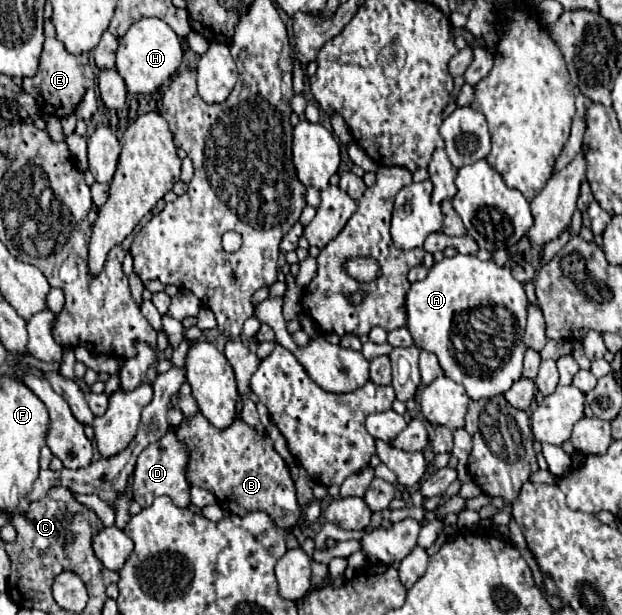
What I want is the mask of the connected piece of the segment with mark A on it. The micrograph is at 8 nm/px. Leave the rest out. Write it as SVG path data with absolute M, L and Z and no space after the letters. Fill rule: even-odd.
M458 253L458 255L450 257L450 259L442 259L440 263L434 263L434 267L428 271L424 281L412 283L412 287L410 287L408 295L406 295L406 319L408 319L406 327L412 333L416 347L434 353L438 357L438 361L440 361L440 367L442 367L444 375L450 377L452 381L460 383L466 389L466 393L470 395L470 399L486 399L486 397L494 397L494 395L506 393L522 375L522 359L524 359L524 351L526 351L526 347L522 343L524 325L526 325L526 309L528 309L528 299L526 299L524 287L522 287L520 281L516 281L512 277L510 269L498 267L492 259L480 261L476 255L460 255ZM482 305L488 305L488 307L502 305L514 315L518 329L516 329L514 349L512 349L510 355L486 355L486 349L484 349L484 353L476 355L476 343L460 343L460 345L454 343L454 321L456 321L456 315L462 313L462 311L470 311L470 309L482 307Z

